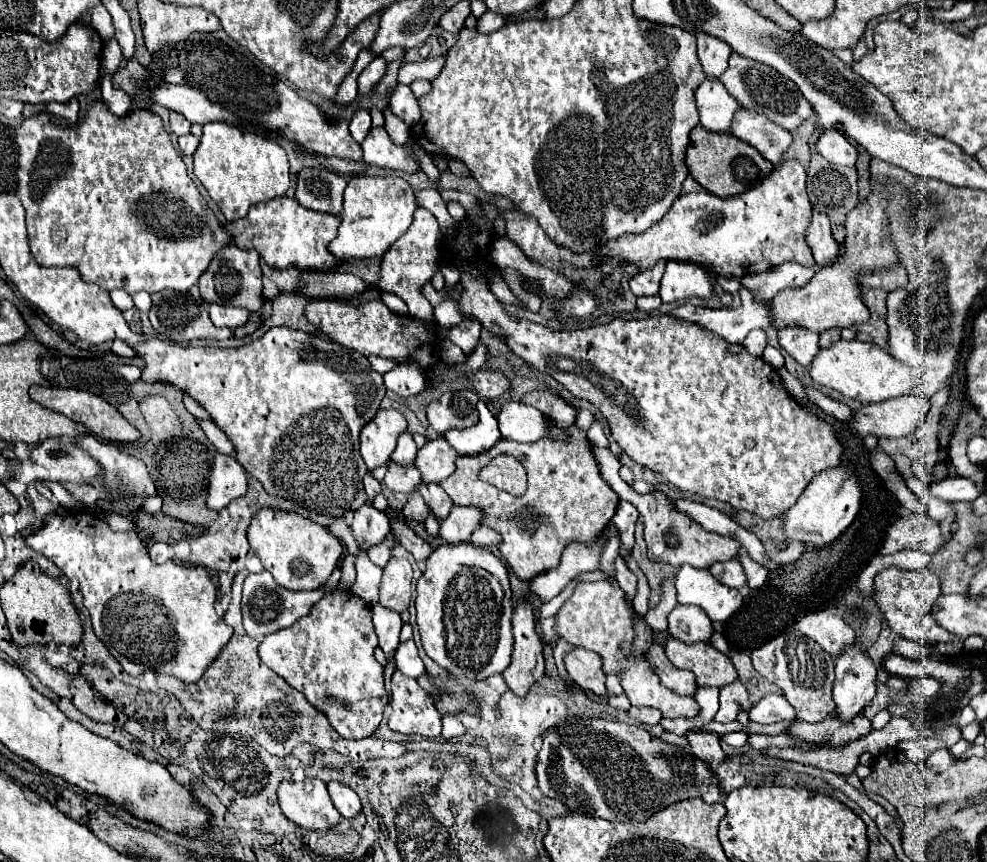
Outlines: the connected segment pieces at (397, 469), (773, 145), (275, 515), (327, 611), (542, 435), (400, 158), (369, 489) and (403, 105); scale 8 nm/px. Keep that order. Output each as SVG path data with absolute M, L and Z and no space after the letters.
M388 463L388 471L384 477L384 483L390 491L394 493L410 493L418 487L422 477L418 475L418 469L414 465L398 465L398 463Z
M740 107L734 113L730 131L732 135L738 135L738 139L744 139L746 143L754 145L760 151L760 155L764 159L770 159L774 165L782 161L782 155L788 151L792 143L790 131L770 121L766 115L754 113L746 107Z
M262 507L254 513L248 525L248 543L274 581L290 591L312 591L324 585L342 555L340 541L326 527L298 513L272 507Z
M334 593L324 595L312 611L298 619L292 627L280 629L272 635L266 635L264 641L258 645L260 659L276 671L288 685L304 693L308 703L322 711L330 725L344 737L344 739L364 739L370 737L384 717L384 707L388 703L388 695L384 689L384 667L374 659L374 649L378 647L378 637L372 625L372 611L370 607L362 607L358 595L354 593Z
M516 401L504 403L496 419L498 419L502 437L510 439L510 441L540 441L540 439L562 441L562 439L568 439L568 433L564 429L550 427L538 409L528 407L524 403L516 403Z
M372 127L362 141L364 161L376 167L388 167L406 173L418 173L420 163L410 151L410 145L396 145L384 127Z
M370 473L364 475L362 483L364 483L364 491L366 491L366 503L372 503L374 497L380 493L380 483Z
M398 85L398 89L390 97L390 109L394 113L398 113L398 117L404 117L408 125L412 125L420 115L418 101L416 101L416 97L408 85Z

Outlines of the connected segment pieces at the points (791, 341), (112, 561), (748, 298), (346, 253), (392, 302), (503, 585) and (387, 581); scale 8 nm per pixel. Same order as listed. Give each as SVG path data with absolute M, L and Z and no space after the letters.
M788 327L788 329L778 331L778 339L780 339L782 349L804 367L808 367L820 351L818 335L812 333L812 331L802 331L798 327Z
M78 511L44 517L42 529L26 537L26 543L48 557L68 579L80 583L84 607L90 613L96 637L130 675L140 675L144 669L150 669L154 673L178 677L184 683L196 683L202 677L202 671L206 671L206 667L218 657L218 651L222 651L232 637L232 627L214 611L216 587L210 581L208 571L204 567L176 565L174 561L154 565L136 531L114 533L100 517Z
M746 291L744 303L738 309L706 309L694 305L680 305L672 309L670 317L686 323L696 323L702 329L718 335L726 343L742 343L752 329L766 329L770 325L770 315L766 315L766 305L752 301L752 293Z
M352 177L344 191L344 211L338 235L328 243L328 249L340 261L382 257L386 247L410 227L414 211L414 191L402 177Z
M382 295L384 304L392 311L397 312L399 315L408 315L407 305L404 305L404 301L396 295Z
M472 543L438 547L416 585L416 621L426 655L454 677L486 679L502 673L512 655L510 597L508 571L488 549Z
M392 557L384 567L378 603L396 613L402 613L404 609L408 609L410 597L412 597L412 567L406 559Z

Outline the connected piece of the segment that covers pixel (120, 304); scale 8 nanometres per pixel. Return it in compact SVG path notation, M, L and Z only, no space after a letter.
M114 289L114 291L110 291L110 297L112 297L114 305L116 305L120 311L126 311L126 309L132 309L132 307L134 307L132 297L130 297L124 289Z

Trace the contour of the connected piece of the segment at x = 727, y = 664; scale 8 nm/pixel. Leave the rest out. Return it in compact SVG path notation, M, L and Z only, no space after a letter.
M670 637L664 649L666 657L674 667L694 671L700 687L724 687L738 677L732 661L720 651L716 651L712 645L686 645Z

